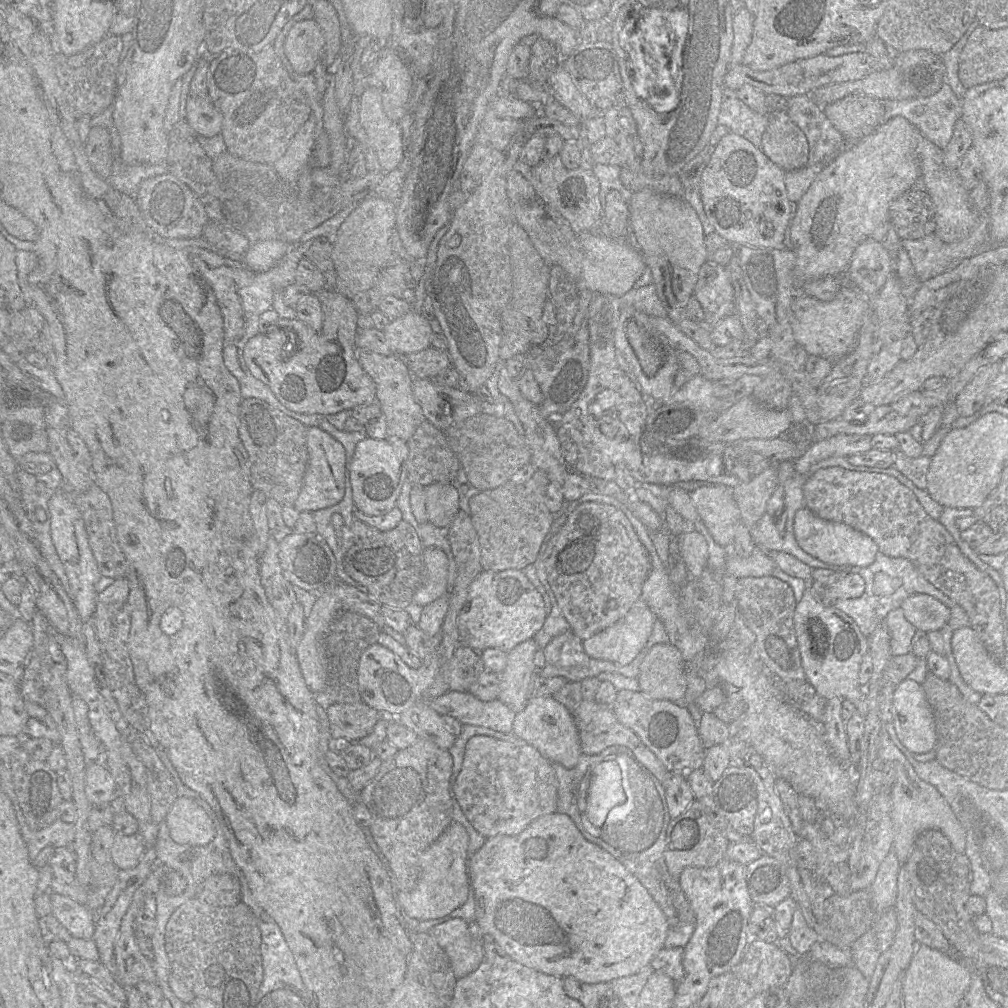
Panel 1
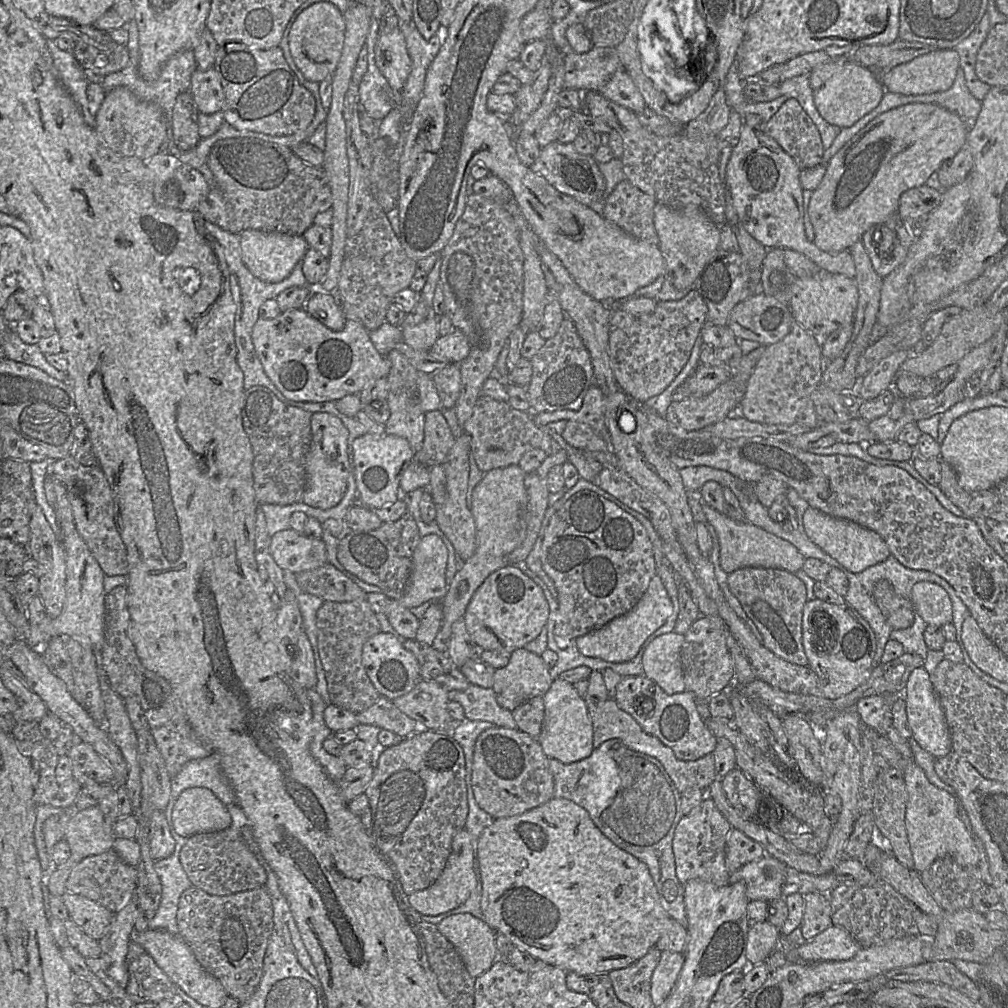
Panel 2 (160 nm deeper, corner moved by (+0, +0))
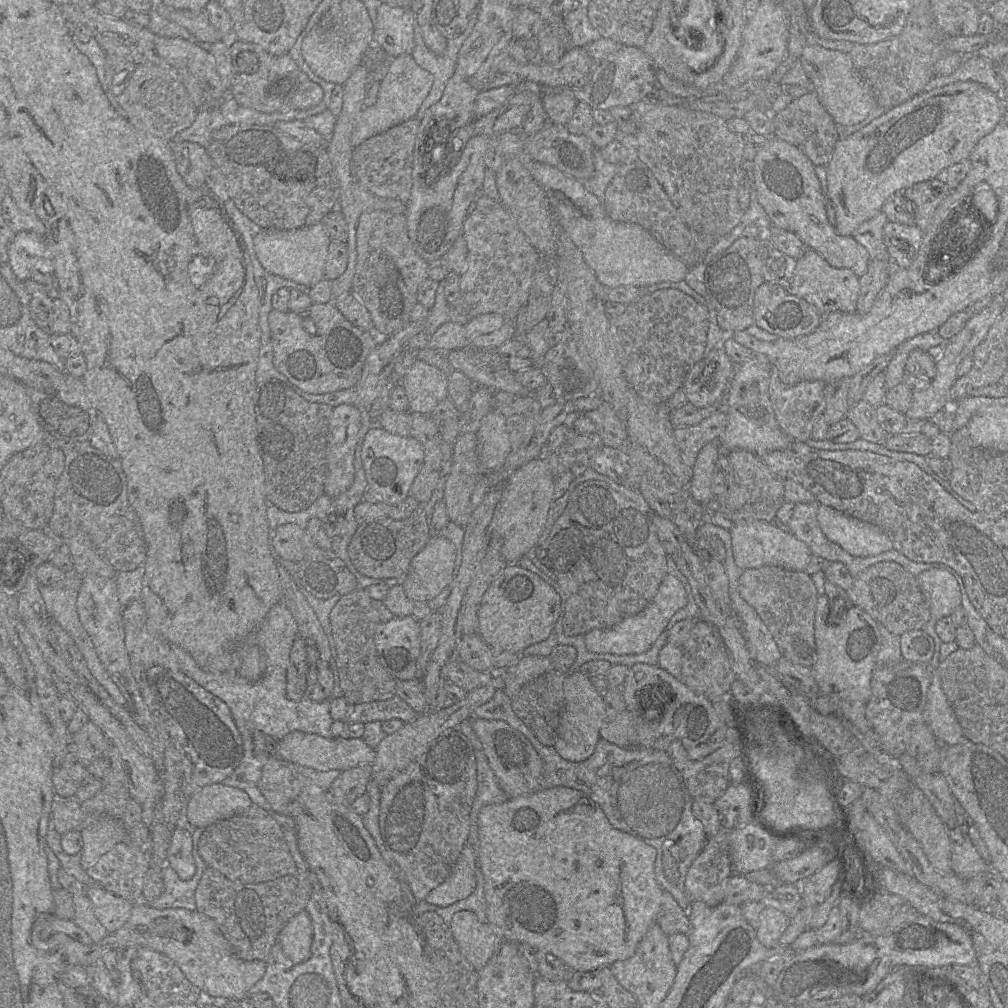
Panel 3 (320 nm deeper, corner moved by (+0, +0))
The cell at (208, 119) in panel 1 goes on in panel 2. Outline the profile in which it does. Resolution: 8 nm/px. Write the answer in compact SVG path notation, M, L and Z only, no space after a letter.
M214 67L206 71L196 68L191 77L190 91L199 113L222 111L224 92L220 76Z

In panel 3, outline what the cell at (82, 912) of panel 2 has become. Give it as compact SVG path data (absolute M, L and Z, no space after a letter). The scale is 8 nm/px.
M89 886L84 892L93 904L95 916L108 934L116 932L127 922L135 906L100 886Z

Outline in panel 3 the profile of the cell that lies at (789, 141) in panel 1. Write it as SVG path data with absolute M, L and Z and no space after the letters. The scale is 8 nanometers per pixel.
M808 92L790 102L783 110L772 114L774 136L799 148L815 167L826 166L840 139L838 125L826 111L815 92Z

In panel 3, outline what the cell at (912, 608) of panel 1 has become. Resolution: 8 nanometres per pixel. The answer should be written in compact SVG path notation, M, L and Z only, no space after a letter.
M931 568L918 577L919 586L930 607L930 619L926 623L926 633L933 638L935 649L929 662L931 670L938 670L941 663L940 647L943 642L938 637L936 623L946 616L951 616L961 605L961 592L953 574L945 569Z

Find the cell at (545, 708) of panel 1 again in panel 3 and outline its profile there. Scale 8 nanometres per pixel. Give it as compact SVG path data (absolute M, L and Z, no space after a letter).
M570 671L566 675L563 688L565 704L553 748L565 760L584 761L592 756L601 740L600 730L606 718L603 696L595 690L590 678L579 671Z

